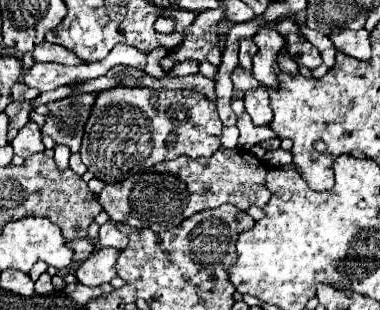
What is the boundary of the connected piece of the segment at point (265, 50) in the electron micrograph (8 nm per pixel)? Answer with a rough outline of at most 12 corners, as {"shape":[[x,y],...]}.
{"shape":[[261,26],[253,40],[253,76],[277,86],[277,54],[285,46],[273,26]]}

